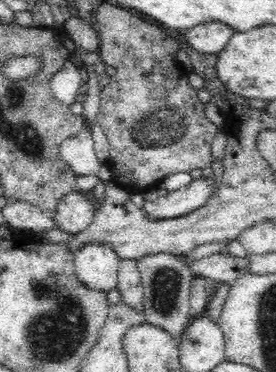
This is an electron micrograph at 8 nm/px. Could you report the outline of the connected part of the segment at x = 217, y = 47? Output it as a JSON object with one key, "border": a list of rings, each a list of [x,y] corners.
{"border":[[[214,21],[198,24],[198,26],[183,32],[188,38],[188,40],[185,40],[186,46],[192,46],[200,53],[207,55],[218,55],[226,48],[226,44],[234,36],[235,30],[228,24]]]}

